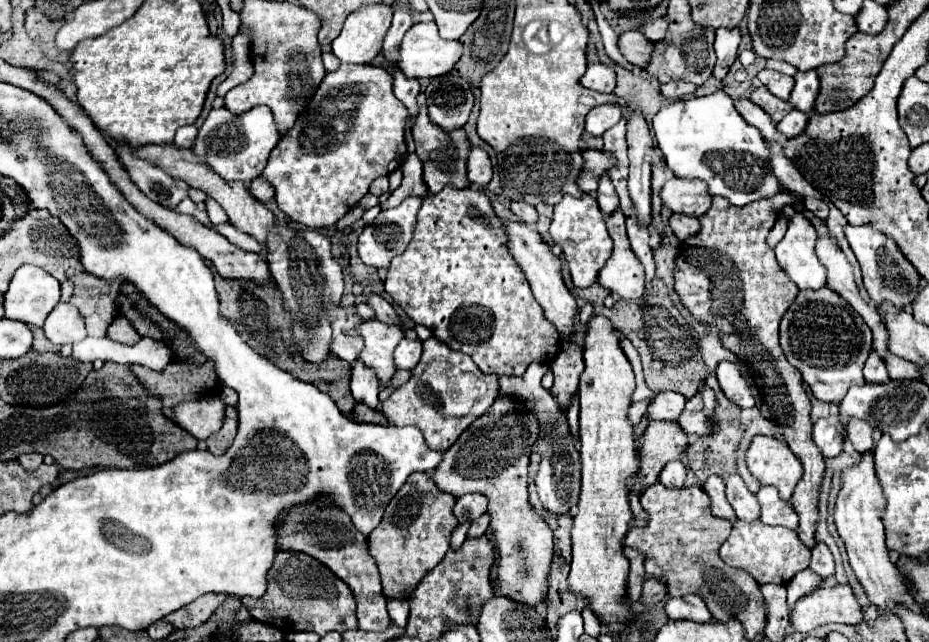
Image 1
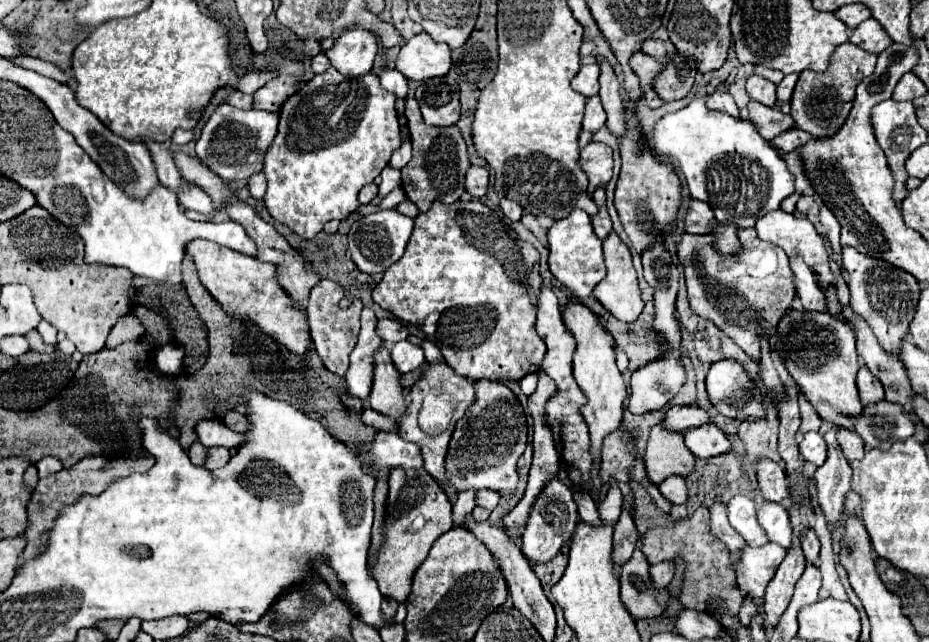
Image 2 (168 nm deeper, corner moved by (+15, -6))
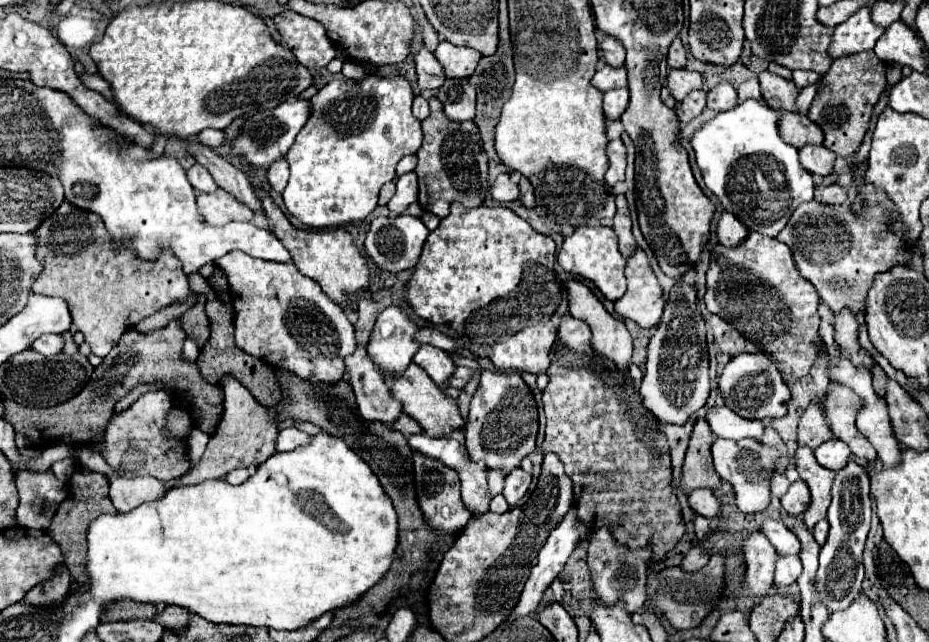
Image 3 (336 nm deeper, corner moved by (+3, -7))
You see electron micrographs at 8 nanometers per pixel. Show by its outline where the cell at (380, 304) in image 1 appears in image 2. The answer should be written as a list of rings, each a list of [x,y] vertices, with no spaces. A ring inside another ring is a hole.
[[[388,318],[378,320],[376,334],[382,338],[382,342],[386,342],[386,346],[392,346],[392,344],[408,338],[406,326],[400,324],[400,322],[396,322],[396,320],[388,320]]]

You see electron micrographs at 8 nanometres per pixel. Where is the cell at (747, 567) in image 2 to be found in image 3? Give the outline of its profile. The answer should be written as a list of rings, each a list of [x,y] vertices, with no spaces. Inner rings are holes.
[[[778,557],[774,585],[776,587],[788,587],[788,585],[796,583],[800,573],[802,573],[800,557]]]

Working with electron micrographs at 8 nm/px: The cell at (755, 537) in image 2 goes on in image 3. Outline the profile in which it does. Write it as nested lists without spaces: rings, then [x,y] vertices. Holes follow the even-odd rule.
[[[764,519],[762,533],[768,537],[768,541],[776,547],[780,555],[798,555],[802,549],[802,543],[798,541],[798,537],[790,529],[786,529],[782,521]]]

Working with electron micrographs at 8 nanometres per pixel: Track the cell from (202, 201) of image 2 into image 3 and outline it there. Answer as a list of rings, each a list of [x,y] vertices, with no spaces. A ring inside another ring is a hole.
[[[194,163],[194,165],[188,169],[188,181],[192,183],[194,189],[204,191],[204,193],[212,193],[212,189],[218,187],[218,185],[214,183],[212,175],[208,173],[208,169],[204,169],[200,163]]]

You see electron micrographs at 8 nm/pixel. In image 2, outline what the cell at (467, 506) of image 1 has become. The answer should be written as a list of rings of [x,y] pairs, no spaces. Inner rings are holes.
[[[480,490],[476,492],[476,506],[482,506],[486,510],[494,510],[500,498],[496,498],[496,492],[488,492],[488,490]]]

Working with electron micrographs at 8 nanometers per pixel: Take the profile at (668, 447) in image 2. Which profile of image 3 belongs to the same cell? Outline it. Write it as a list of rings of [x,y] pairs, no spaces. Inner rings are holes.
[[[700,417],[694,425],[692,437],[690,437],[690,445],[686,451],[686,459],[684,459],[684,467],[682,467],[682,491],[688,495],[694,489],[718,489],[722,479],[720,475],[714,471],[714,463],[712,463],[712,453],[710,447],[716,441],[716,437],[712,435],[710,439],[710,425],[704,417]]]

